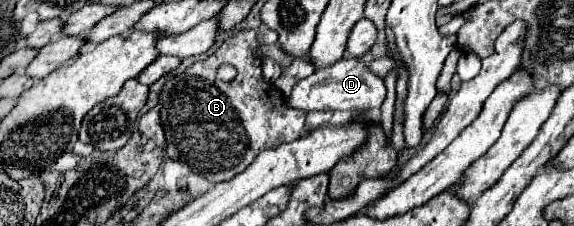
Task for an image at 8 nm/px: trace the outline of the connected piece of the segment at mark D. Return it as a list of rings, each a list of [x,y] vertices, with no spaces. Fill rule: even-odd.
[[[347,58],[339,60],[337,64],[329,68],[319,68],[309,78],[299,80],[293,86],[291,96],[287,98],[287,106],[303,112],[313,110],[341,110],[341,112],[361,112],[371,110],[373,114],[379,112],[381,100],[385,100],[385,84],[381,84],[381,78],[375,76],[359,58]]]

